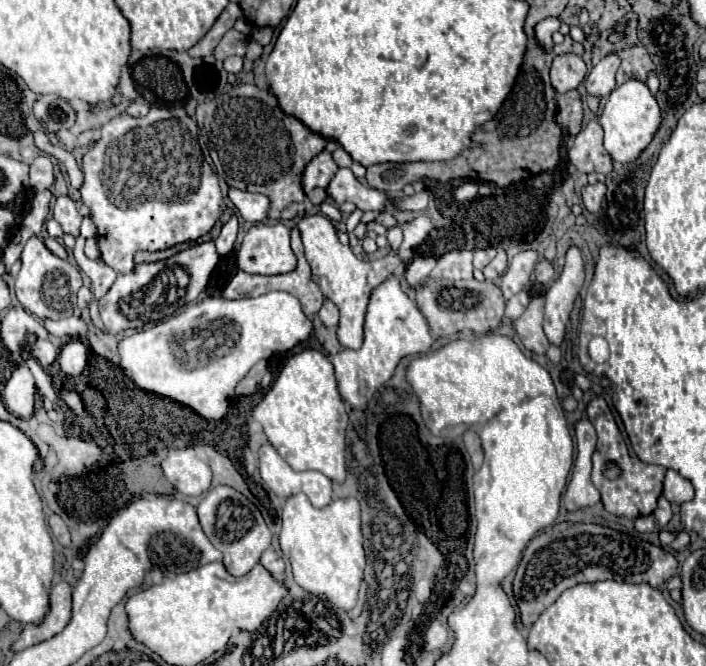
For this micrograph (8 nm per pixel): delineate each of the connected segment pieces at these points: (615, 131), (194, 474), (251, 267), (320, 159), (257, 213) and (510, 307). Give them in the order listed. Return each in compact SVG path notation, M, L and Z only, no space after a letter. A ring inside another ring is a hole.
M627 80L609 94L607 104L599 116L599 124L605 130L603 148L609 152L609 156L615 162L633 162L651 144L657 128L661 126L661 108L643 82Z
M193 448L169 450L161 468L165 478L185 496L201 496L211 486L211 470L195 456Z
M283 222L253 226L237 252L237 266L249 274L285 274L297 266Z
M323 150L321 154L317 154L305 168L303 172L303 188L305 192L311 192L315 186L327 188L329 180L335 176L337 172L337 164L333 162L331 154L327 150Z
M231 188L229 190L229 198L237 206L239 214L243 216L243 220L247 220L251 224L267 220L269 198L265 194L251 194L251 192L243 192L243 190Z
M519 292L517 296L513 296L513 298L507 302L505 316L515 322L515 320L521 316L521 312L527 308L527 304L529 304L529 294L527 294L527 292Z

